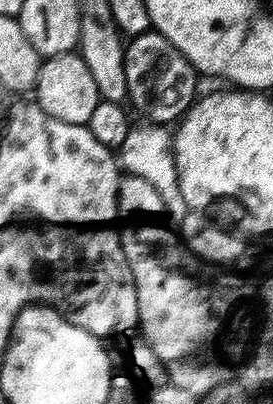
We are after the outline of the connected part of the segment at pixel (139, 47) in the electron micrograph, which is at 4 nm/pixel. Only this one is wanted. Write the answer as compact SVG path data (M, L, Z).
M156 29L132 36L124 48L128 102L133 102L142 120L158 125L176 124L198 94L198 72L194 71L187 57L183 57L183 53L179 53L179 49L175 49L175 45L171 45L171 41L167 41L167 37L163 37Z

